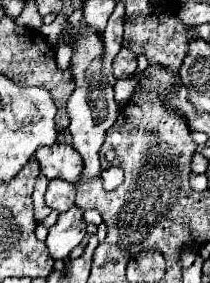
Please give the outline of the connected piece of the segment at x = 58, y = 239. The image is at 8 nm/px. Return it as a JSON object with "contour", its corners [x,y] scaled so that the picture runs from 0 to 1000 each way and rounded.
{"contour":[[[348,731],[310,753],[281,760],[271,788],[233,809],[233,830],[224,830],[224,873],[233,873],[233,894],[262,908],[262,915],[319,915],[329,894],[395,852],[405,837],[405,781],[395,781],[395,746]]]}

